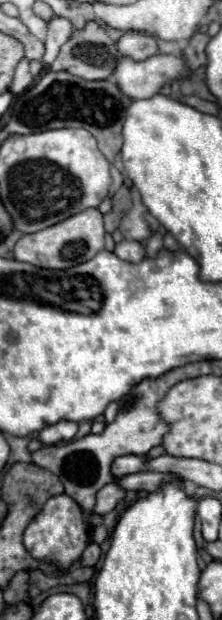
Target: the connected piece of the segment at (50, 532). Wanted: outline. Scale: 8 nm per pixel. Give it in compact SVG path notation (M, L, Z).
M56 495L46 501L42 513L26 527L24 545L32 557L58 563L60 569L66 571L76 559L80 559L82 551L86 549L86 535L88 529L82 521L82 511L78 503L72 501L72 497L68 495Z

